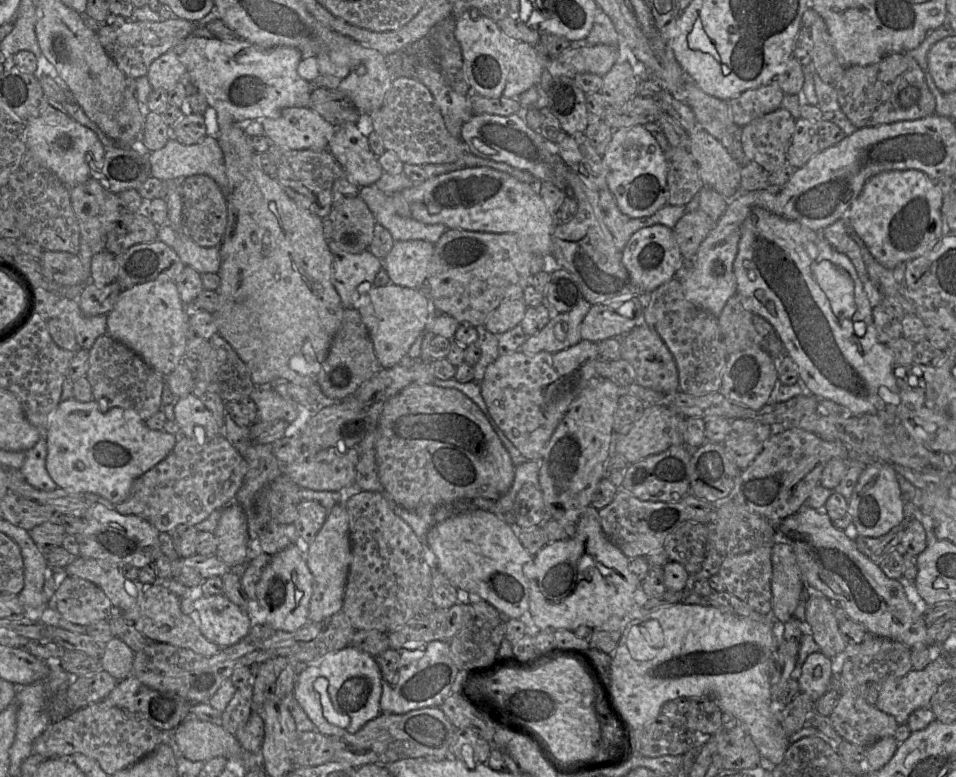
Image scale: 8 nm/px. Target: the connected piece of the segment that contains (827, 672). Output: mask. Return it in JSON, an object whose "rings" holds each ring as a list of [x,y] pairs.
{"rings":[[[819,651],[811,653],[801,667],[801,676],[798,679],[800,692],[818,700],[828,690],[831,676],[830,658]]]}

